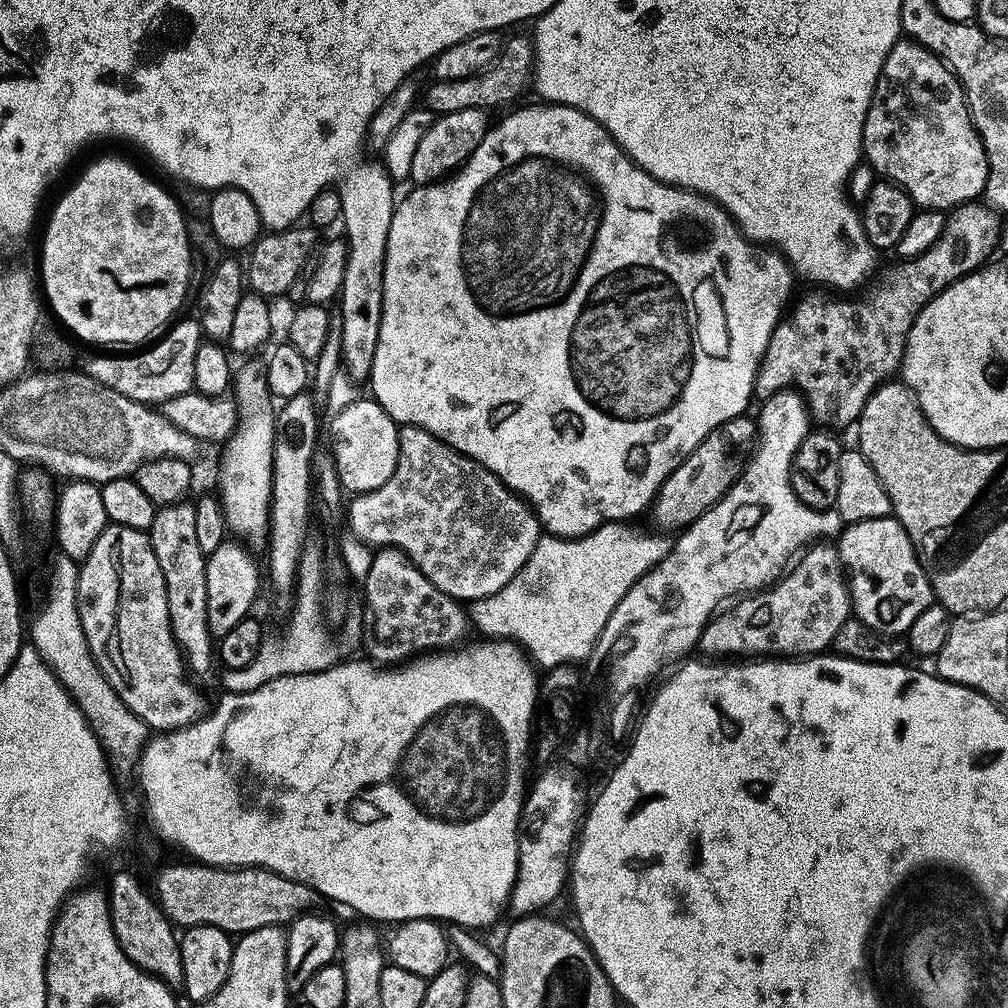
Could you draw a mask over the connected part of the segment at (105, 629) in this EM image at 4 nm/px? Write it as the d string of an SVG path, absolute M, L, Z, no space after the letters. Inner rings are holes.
M111 522L104 527L102 534L98 534L98 542L94 542L94 550L90 550L88 557L79 565L76 605L94 662L110 686L116 688L118 698L126 702L130 711L138 714L143 724L165 733L189 728L204 719L204 700L199 690L184 677L186 661L172 633L166 582L158 567L158 558L154 558L154 546L150 546L147 532Z

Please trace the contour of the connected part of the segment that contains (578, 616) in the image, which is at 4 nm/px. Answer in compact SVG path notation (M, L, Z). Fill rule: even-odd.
M609 522L601 524L599 528L588 532L585 536L577 536L575 538L565 538L563 536L554 536L551 534L541 535L536 549L532 551L532 556L522 566L522 570L516 573L516 577L510 581L506 586L502 586L502 590L498 590L494 594L490 594L481 600L471 601L470 604L470 620L473 625L476 624L484 631L483 635L488 638L507 638L521 646L523 646L525 653L533 660L535 665L541 669L548 668L554 670L558 665L562 664L576 664L584 659L594 648L596 639L601 639L604 631L604 626L607 624L610 614L618 606L618 602L622 602L625 594L634 587L635 584L641 583L643 578L652 567L658 562L662 562L662 558L666 558L668 549L670 547L670 540L667 540L667 535L656 534L660 536L650 536L644 532L635 532L634 529L628 528L627 523L624 522Z

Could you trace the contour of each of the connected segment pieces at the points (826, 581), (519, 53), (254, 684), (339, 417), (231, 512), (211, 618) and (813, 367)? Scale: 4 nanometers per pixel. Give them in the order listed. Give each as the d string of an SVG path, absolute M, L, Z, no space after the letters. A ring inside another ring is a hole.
M820 542L809 547L794 566L787 569L786 575L767 590L749 595L713 616L700 636L700 644L708 644L710 651L721 652L724 656L744 656L740 658L803 658L827 653L831 649L834 634L838 634L838 626L850 618L852 598L848 594L846 573L840 563L839 551L826 545Z
M527 35L512 36L503 41L502 51L496 63L484 71L465 80L433 79L428 89L423 89L422 104L433 114L443 114L467 108L492 110L495 104L504 104L512 100L524 87L529 87L532 75L532 42Z
M312 542L305 543L300 554L300 562L296 573L294 603L287 617L288 625L284 628L280 640L265 639L258 654L250 666L245 668L229 668L223 674L224 689L228 694L258 690L266 682L283 676L306 674L307 672L325 672L341 659L340 648L328 637L326 612L322 607L320 591L324 588L324 556L320 548Z
M362 396L333 413L329 426L329 449L343 491L353 495L373 492L389 481L397 466L399 425L374 398Z
M259 363L244 364L234 372L234 403L236 406L236 428L223 445L224 457L220 460L220 492L218 491L218 503L224 517L227 531L232 532L241 541L249 545L262 545L269 539L269 508L272 506L272 443L275 440L275 419L273 397L268 395L266 378L263 367Z
M220 543L218 550L207 557L204 566L204 619L209 633L216 638L224 636L226 630L238 626L238 622L242 622L242 618L253 611L252 603L260 592L260 572L247 552L249 549L236 544Z
M969 202L961 204L951 209L950 215L944 221L944 229L942 234L938 238L938 242L934 242L934 246L930 246L930 250L926 250L920 256L915 256L912 260L901 259L898 264L894 265L888 272L888 281L885 282L881 288L876 288L869 294L868 300L827 300L820 292L812 292L809 296L804 296L796 305L791 305L790 311L781 319L777 324L774 331L770 334L768 339L768 345L764 351L764 357L760 359L760 369L756 372L756 386L754 389L755 395L760 398L767 398L774 395L776 392L782 392L791 389L795 386L802 393L806 407L810 413L811 419L816 420L817 425L827 426L829 429L837 430L836 428L848 428L859 421L862 410L866 406L866 402L871 398L873 392L880 387L881 384L891 381L892 376L901 371L904 362L904 347L908 341L908 335L912 329L912 323L916 321L916 316L922 311L927 304L932 300L933 296L937 296L938 293L944 288L949 288L956 280L961 280L962 277L968 275L969 272L975 272L977 268L981 267L993 255L992 251L997 251L1000 234L1002 231L1002 225L1000 225L1000 219L1002 219L1001 213L997 211L995 207L989 206L984 202Z

